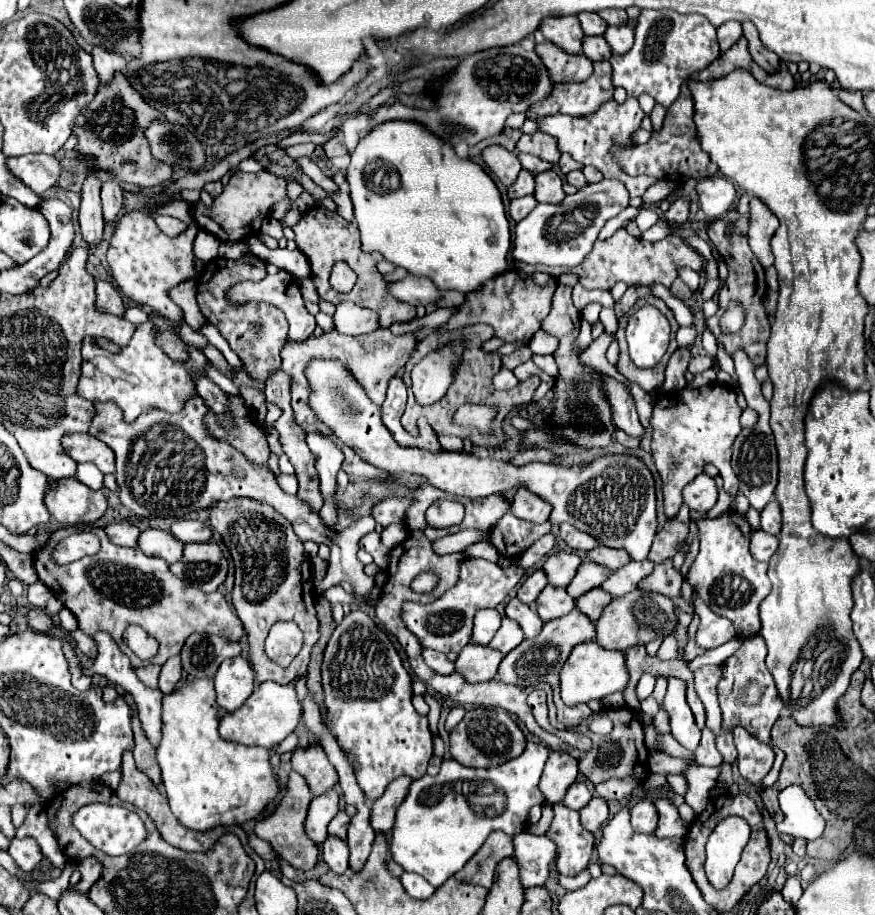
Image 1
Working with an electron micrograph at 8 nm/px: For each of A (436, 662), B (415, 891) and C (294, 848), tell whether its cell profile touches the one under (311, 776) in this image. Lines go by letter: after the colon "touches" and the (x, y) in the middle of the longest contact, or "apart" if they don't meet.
A: apart
B: apart
C: touches (305, 780)

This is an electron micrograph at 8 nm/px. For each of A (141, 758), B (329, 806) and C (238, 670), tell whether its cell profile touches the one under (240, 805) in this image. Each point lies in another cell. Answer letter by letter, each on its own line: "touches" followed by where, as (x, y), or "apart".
A: touches (158, 764)
B: apart
C: touches (214, 692)

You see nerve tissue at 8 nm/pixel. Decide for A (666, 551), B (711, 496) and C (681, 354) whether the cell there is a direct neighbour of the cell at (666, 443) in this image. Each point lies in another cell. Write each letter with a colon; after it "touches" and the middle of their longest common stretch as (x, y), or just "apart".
A: touches (677, 512)
B: touches (686, 485)
C: touches (674, 391)

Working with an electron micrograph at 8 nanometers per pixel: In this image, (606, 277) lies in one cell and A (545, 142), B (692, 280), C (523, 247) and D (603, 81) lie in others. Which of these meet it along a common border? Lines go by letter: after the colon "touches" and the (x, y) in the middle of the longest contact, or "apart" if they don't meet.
A: apart
B: touches (686, 267)
C: touches (585, 256)
D: apart

